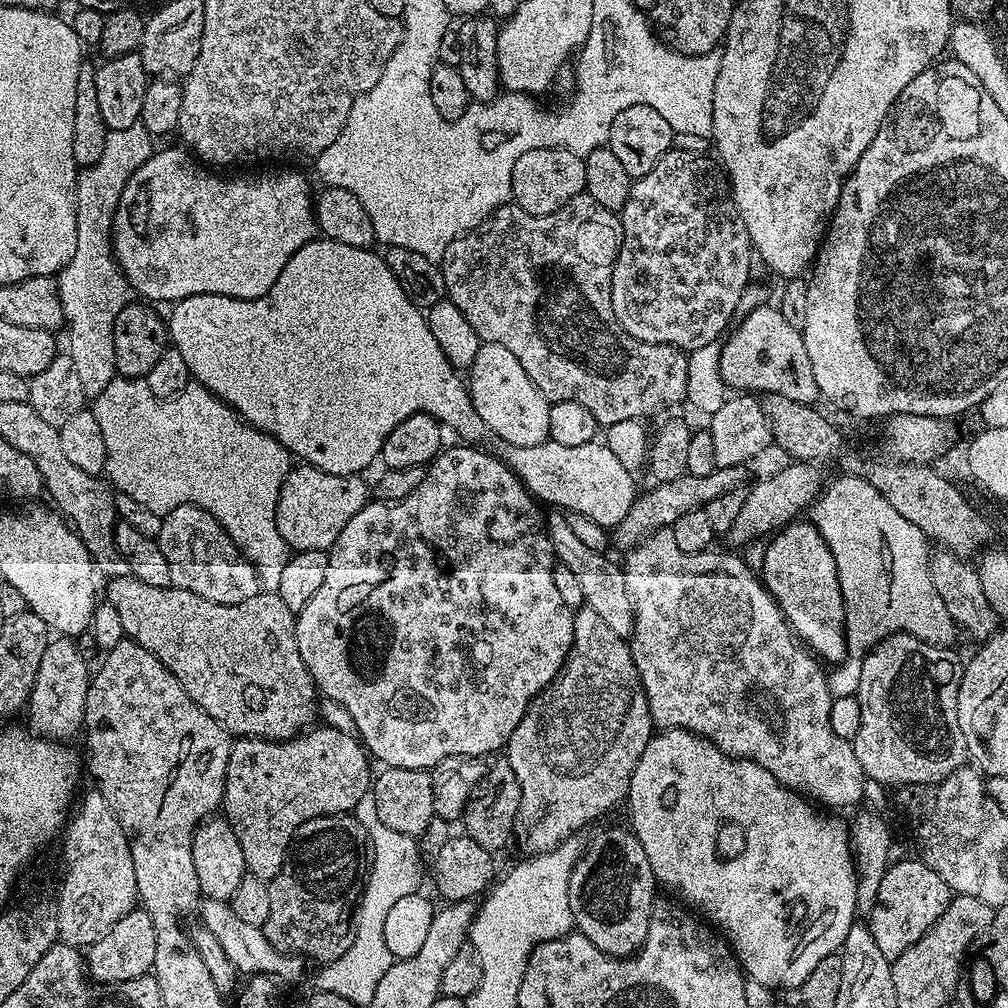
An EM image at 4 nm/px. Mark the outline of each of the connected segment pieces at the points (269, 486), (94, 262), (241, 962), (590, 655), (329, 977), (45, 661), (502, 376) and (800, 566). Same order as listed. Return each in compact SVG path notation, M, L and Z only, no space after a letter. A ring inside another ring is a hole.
M117 378L110 382L110 386L106 386L106 390L102 390L102 394L98 394L91 401L90 411L94 414L94 418L98 418L98 426L102 426L102 438L106 441L104 472L110 481L111 487L117 493L134 498L134 502L142 502L142 506L146 506L146 510L159 514L174 510L178 506L186 506L187 504L193 504L202 510L206 510L224 527L226 534L230 534L230 538L238 546L240 553L252 563L263 587L268 590L274 590L278 586L290 555L290 549L286 541L282 538L282 534L278 532L276 507L278 506L278 498L284 485L284 479L286 479L294 467L292 453L287 452L269 432L263 432L255 428L253 424L247 424L225 400L220 400L210 390L206 390L202 385L195 382L188 383L186 390L182 390L174 398L160 400L154 394L150 394L147 379ZM128 452L136 452L137 458L140 459L140 464L127 464L124 459L127 458Z
M139 124L126 130L108 133L102 158L83 169L76 178L76 225L78 243L74 245L74 258L58 273L58 291L64 316L76 312L121 312L133 299L134 293L124 271L112 254L112 219L126 182L152 157L154 138Z
M205 899L198 909L198 916L201 916L202 926L218 938L222 950L226 950L226 958L234 962L239 973L253 972L251 975L256 978L275 978L280 980L296 980L304 972L305 957L294 956L291 952L279 952L274 945L264 936L263 928L250 926L242 922L238 914L234 914L231 903L225 900Z
M588 607L575 609L572 617L574 622L574 643L572 643L572 651L566 661L566 667L561 671L560 675L533 700L532 705L526 710L526 714L522 718L522 722L518 722L518 726L514 730L514 734L510 734L506 745L506 762L510 766L510 770L514 770L514 774L518 778L518 786L520 787L520 807L532 812L540 812L536 816L536 821L528 828L528 833L524 836L525 853L535 854L537 852L549 852L550 849L556 847L561 840L569 835L571 828L580 828L584 823L590 820L596 820L599 816L604 816L616 803L623 801L628 794L630 786L630 778L634 774L634 766L638 766L638 758L642 758L642 754L646 750L646 746L652 741L654 735L654 725L652 723L652 715L648 709L646 702L646 694L642 682L638 678L638 670L634 666L634 658L632 657L632 649L629 641L625 637L614 634L614 630L610 630L610 626L606 626L606 622L602 622L602 617L594 614L594 610Z
M370 790L365 794L362 802L358 802L354 815L356 821L364 827L368 835L370 867L366 872L364 892L360 896L360 903L357 904L354 913L354 931L350 942L350 950L346 950L346 954L342 954L342 958L338 958L334 963L323 965L319 969L320 973L313 978L311 987L317 992L338 994L349 1000L353 1006L366 1006L374 998L374 990L378 990L378 982L382 982L386 970L390 970L390 966L394 963L390 949L386 944L386 934L383 933L386 927L386 918L389 916L392 907L401 898L406 898L406 894L417 891L421 887L419 885L420 875L423 872L425 875L426 868L425 865L424 868L420 865L422 848L417 837L398 834L398 830L390 830L390 826L386 826L386 822L382 822L382 818L378 818L378 802L376 801L375 791Z
M52 638L42 654L42 663L38 666L38 678L32 687L30 703L26 708L30 728L33 733L57 742L67 741L81 731L84 722L86 694L90 683L90 668L84 661L85 653L79 643L72 638Z
M481 343L478 358L474 358L467 373L466 383L474 410L478 418L486 422L492 436L514 446L538 446L549 439L552 404L537 390L534 382L530 382L530 374L522 370L522 362L518 362L506 346Z
M792 522L771 537L764 552L762 583L780 607L793 633L821 661L836 664L849 655L848 632L844 629L844 599L838 582L838 566L830 546L811 522Z

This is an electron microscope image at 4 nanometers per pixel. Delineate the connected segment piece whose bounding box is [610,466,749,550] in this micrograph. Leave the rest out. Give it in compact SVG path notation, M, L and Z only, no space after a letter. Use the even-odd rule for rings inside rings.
M747 467L738 468L715 468L705 476L684 475L682 478L674 478L669 484L656 484L652 486L646 496L641 495L633 504L630 514L622 518L622 522L611 529L610 540L613 545L617 544L622 550L636 547L646 536L656 529L671 528L682 514L690 514L690 510L705 508L713 498L727 494L729 490L744 488L749 483Z

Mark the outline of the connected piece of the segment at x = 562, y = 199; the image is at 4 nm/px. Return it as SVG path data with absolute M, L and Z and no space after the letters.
M535 148L526 150L518 162L514 162L512 175L512 200L526 214L541 216L557 212L570 198L581 195L586 186L584 157L576 156L568 148Z

